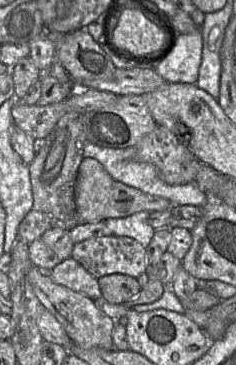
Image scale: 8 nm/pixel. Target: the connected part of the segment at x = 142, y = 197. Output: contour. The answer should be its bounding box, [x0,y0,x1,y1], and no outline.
[74,157,179,224]

